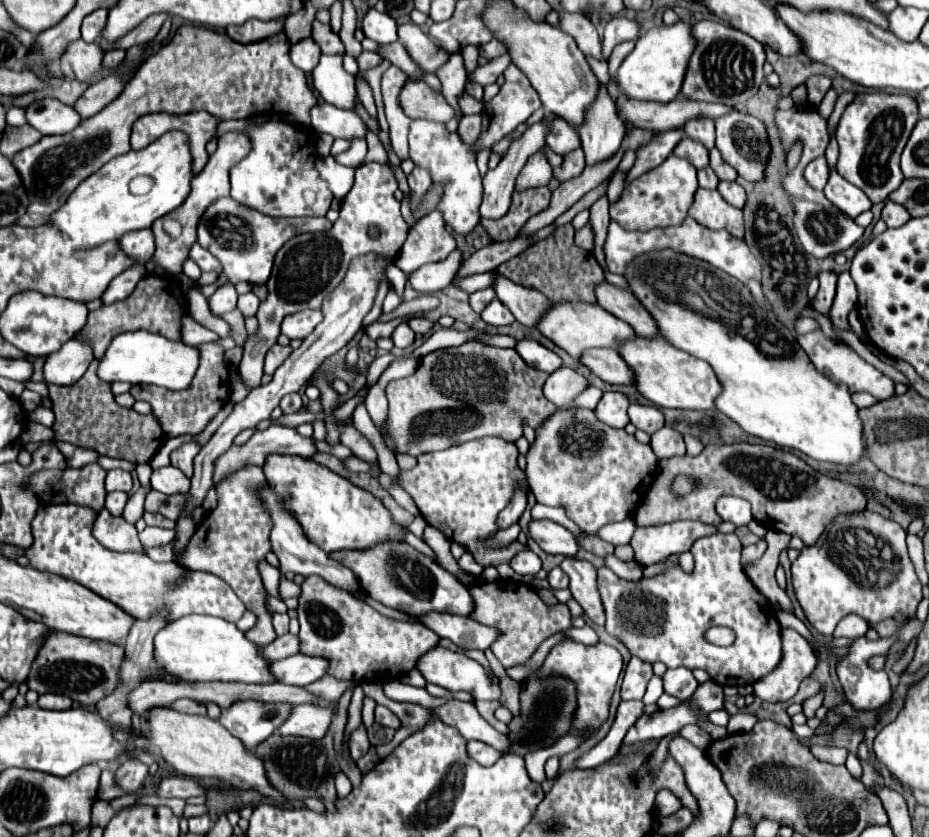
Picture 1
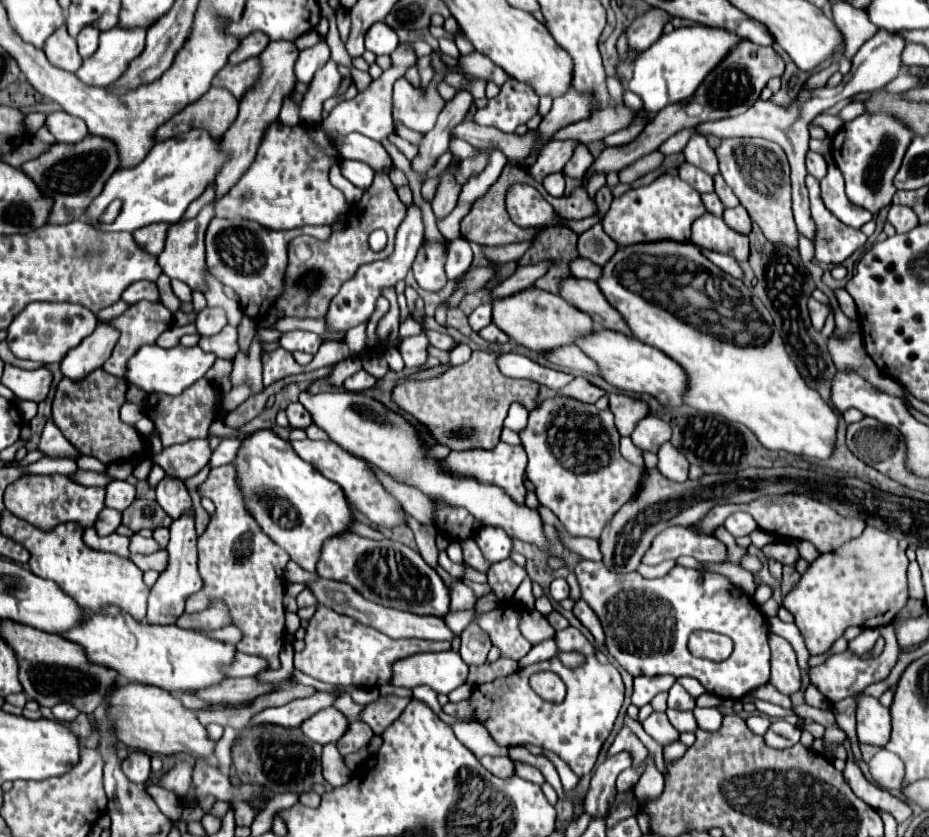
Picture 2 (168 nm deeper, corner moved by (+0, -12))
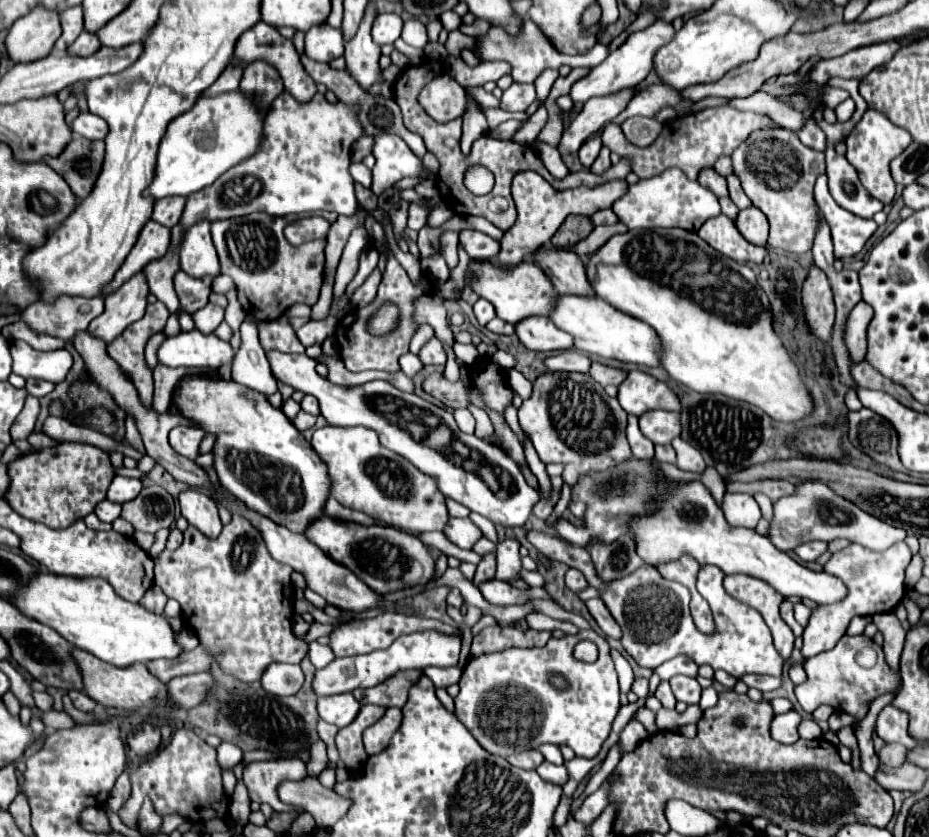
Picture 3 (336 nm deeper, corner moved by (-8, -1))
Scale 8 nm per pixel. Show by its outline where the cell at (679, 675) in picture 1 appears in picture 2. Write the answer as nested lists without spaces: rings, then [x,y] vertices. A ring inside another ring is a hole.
[[[675,683],[669,689],[669,707],[671,709],[693,709],[695,707],[695,699],[679,683]]]

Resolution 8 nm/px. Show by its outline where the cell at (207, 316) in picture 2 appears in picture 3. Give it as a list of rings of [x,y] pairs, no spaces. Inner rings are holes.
[[[207,304],[205,308],[201,308],[193,314],[193,322],[199,332],[211,334],[223,322],[223,308],[215,306],[215,304]]]

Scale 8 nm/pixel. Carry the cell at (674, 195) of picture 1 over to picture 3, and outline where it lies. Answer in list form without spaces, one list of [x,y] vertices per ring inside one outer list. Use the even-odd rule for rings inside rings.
[[[669,168],[651,180],[639,180],[629,186],[629,194],[613,204],[613,212],[629,228],[683,228],[697,232],[705,220],[721,214],[721,206],[711,190],[699,186],[697,180],[689,180],[679,168]]]

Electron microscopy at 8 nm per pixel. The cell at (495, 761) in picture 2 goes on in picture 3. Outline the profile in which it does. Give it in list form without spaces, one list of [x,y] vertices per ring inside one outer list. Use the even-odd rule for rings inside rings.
[[[527,750],[527,752],[519,752],[519,754],[513,754],[511,758],[507,758],[513,766],[519,766],[519,768],[525,768],[525,770],[535,770],[545,758],[539,750]]]

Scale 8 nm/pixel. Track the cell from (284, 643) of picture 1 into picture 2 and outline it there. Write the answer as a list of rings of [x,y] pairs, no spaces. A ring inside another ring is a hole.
[[[237,653],[235,665],[231,665],[231,677],[255,677],[255,675],[267,671],[267,669],[269,669],[267,659]]]

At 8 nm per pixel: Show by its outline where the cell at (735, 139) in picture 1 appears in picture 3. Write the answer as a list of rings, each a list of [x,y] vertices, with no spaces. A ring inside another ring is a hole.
[[[771,128],[751,134],[731,158],[735,176],[741,180],[745,194],[769,220],[769,246],[789,254],[809,252],[821,224],[819,208],[813,198],[813,184],[817,176],[825,172],[823,154],[801,144],[795,132]]]

